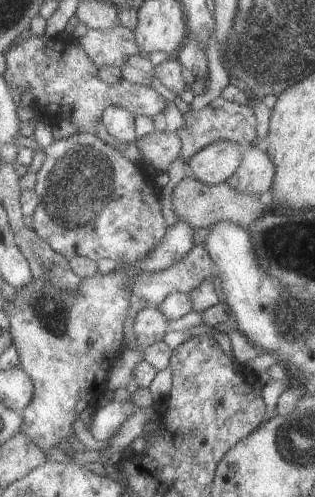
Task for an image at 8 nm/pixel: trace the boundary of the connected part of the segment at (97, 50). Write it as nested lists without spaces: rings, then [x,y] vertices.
[[[117,24],[108,30],[91,30],[77,39],[98,65],[122,67],[129,56],[141,54],[135,32]]]

